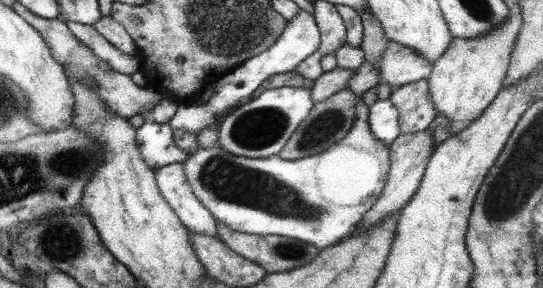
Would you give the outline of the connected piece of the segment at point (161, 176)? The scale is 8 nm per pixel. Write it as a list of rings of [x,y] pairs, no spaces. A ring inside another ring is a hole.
[[[171,163],[154,170],[154,179],[165,202],[188,232],[217,238],[213,215],[195,198],[186,183],[184,166]]]

